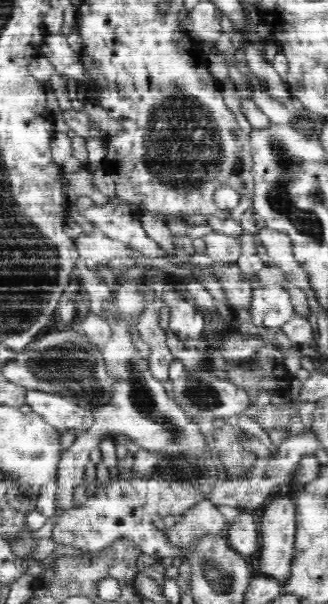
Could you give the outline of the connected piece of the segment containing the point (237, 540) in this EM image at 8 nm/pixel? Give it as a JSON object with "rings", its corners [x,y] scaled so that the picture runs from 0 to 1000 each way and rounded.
{"rings":[[[738,844],[735,853],[683,877],[701,904],[741,922],[771,921],[793,907],[793,881],[768,854],[768,848]]]}

